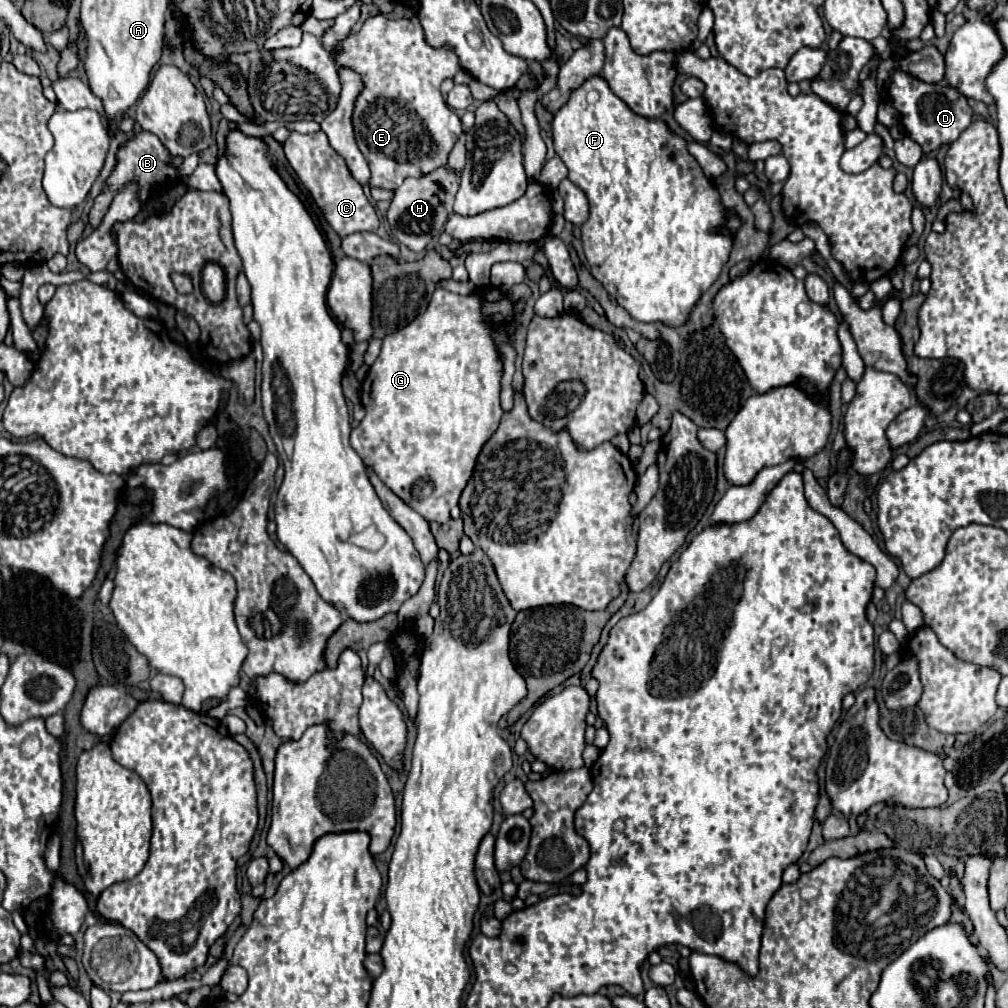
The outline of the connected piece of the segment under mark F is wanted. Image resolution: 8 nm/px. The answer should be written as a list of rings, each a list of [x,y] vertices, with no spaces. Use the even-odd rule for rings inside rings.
[[[593,75],[589,77],[581,87],[577,87],[569,101],[557,111],[553,113],[551,119],[551,133],[553,133],[553,145],[555,145],[555,153],[563,159],[563,163],[569,169],[569,179],[583,189],[583,193],[589,199],[589,219],[581,225],[581,241],[583,241],[583,251],[585,257],[591,265],[591,273],[593,277],[609,291],[609,295],[621,305],[625,307],[631,317],[635,317],[637,321],[661,321],[665,325],[681,325],[685,323],[687,313],[691,311],[691,307],[695,305],[695,301],[701,297],[701,293],[705,289],[709,289],[713,285],[713,281],[719,277],[721,269],[725,267],[729,253],[733,249],[733,235],[727,231],[725,223],[727,223],[727,207],[721,203],[721,195],[715,189],[715,185],[705,177],[703,169],[699,167],[699,163],[695,161],[695,157],[687,151],[687,141],[679,135],[675,135],[669,125],[665,121],[659,119],[647,119],[641,117],[637,113],[633,113],[607,85],[607,81],[601,75]]]

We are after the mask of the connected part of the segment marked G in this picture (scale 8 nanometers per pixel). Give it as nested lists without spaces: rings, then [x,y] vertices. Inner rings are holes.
[[[437,287],[425,313],[419,313],[403,329],[397,329],[383,339],[381,353],[363,381],[361,401],[365,407],[365,419],[351,431],[351,447],[359,453],[365,465],[373,467],[393,493],[427,521],[447,523],[451,519],[449,511],[459,503],[461,491],[473,475],[483,445],[499,427],[503,417],[499,405],[503,355],[493,341],[497,325],[491,317],[497,313],[505,317],[505,327],[513,341],[523,309],[525,301],[513,305],[507,295],[497,301],[487,301],[479,291],[463,297]]]

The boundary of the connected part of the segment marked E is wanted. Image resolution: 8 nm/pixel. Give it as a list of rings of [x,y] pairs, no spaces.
[[[379,13],[375,17],[369,17],[361,31],[341,39],[335,45],[335,55],[339,67],[355,71],[361,81],[363,89],[355,99],[353,107],[353,129],[355,129],[355,141],[359,151],[365,155],[369,169],[371,169],[371,185],[395,191],[405,177],[421,177],[429,175],[435,169],[447,165],[449,153],[463,133],[461,121],[455,115],[455,111],[445,103],[439,85],[443,79],[453,77],[459,71],[459,61],[455,53],[449,49],[431,49],[425,43],[423,29],[417,21],[417,17],[405,17],[405,19],[387,19],[387,15]]]

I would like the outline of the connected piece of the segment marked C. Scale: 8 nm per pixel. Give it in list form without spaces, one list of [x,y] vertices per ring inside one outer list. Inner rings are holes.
[[[293,131],[287,137],[287,141],[283,143],[283,149],[285,149],[285,157],[291,163],[291,167],[295,169],[297,177],[309,189],[311,197],[315,199],[317,207],[323,211],[329,225],[341,237],[351,235],[355,231],[375,231],[379,227],[379,219],[377,219],[373,205],[367,201],[361,185],[351,177],[343,157],[339,157],[339,153],[335,153],[335,149],[331,149],[327,135],[323,131],[309,133],[309,135],[301,135],[301,133]]]

